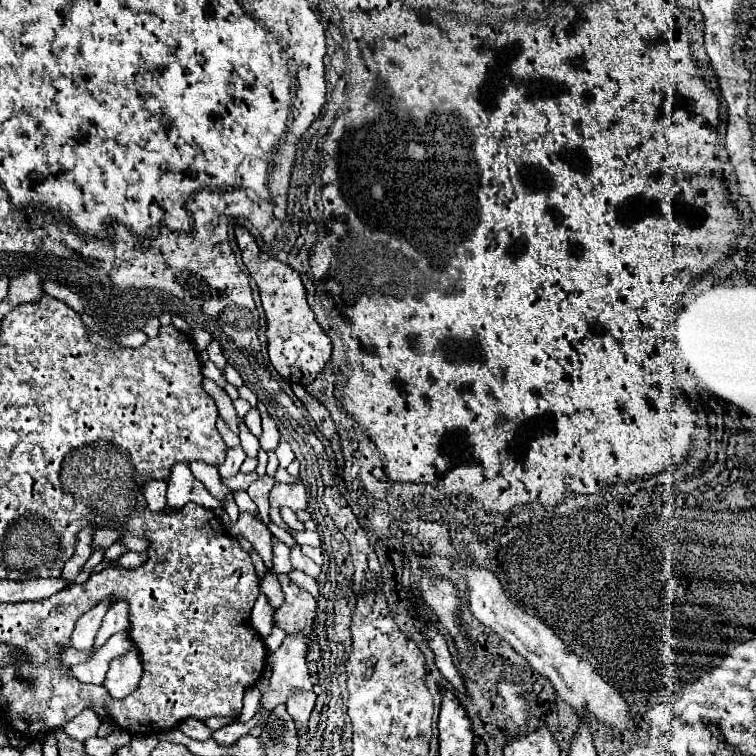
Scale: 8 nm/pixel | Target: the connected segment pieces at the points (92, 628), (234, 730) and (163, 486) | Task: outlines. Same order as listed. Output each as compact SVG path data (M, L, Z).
M113 596L107 598L107 600L101 600L99 604L95 604L91 610L87 610L75 624L75 630L73 630L73 636L71 636L71 648L77 648L77 650L85 650L93 644L99 628L101 628L101 620L105 616L105 612L109 610L109 606L113 604Z
M259 712L249 720L249 722L233 722L233 724L227 724L227 726L223 726L223 728L219 728L219 730L215 730L213 732L213 738L221 744L221 746L229 746L229 744L235 744L239 738L243 738L243 736L249 736L251 734L251 730L257 726L257 722L259 722Z
M149 482L145 488L147 506L153 512L159 512L167 504L167 482Z

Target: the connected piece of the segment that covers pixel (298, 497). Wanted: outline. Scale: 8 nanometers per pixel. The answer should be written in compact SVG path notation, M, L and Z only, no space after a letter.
M277 484L271 490L271 522L283 528L285 532L291 532L291 528L281 520L279 508L289 506L293 512L305 510L307 508L307 496L305 496L305 486L299 484Z

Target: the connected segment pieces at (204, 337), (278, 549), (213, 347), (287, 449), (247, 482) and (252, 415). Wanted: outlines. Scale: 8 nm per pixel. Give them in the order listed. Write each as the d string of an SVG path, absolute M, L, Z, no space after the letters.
M193 330L191 338L193 338L193 342L195 342L195 348L197 348L199 352L203 352L203 350L205 350L205 346L211 342L211 336L209 336L209 332L205 332L205 330Z
M273 540L273 574L287 574L291 572L291 562L289 562L289 548L279 542Z
M215 340L207 346L207 350L205 350L205 352L209 354L209 360L211 360L219 370L223 370L223 368L225 368L225 358L223 358L221 348L219 348L219 344L217 344Z
M281 440L281 442L279 442L275 454L277 454L277 458L279 458L279 466L281 466L281 468L287 468L289 462L295 458L295 454L293 454L293 450L291 450L291 446L289 446L287 440Z
M239 472L237 476L227 478L225 484L237 492L237 490L247 490L247 488L251 486L251 482L255 482L257 478L259 478L259 476L257 476L255 472L253 472L253 474L243 474L243 472Z
M251 408L251 410L245 414L243 422L245 422L245 426L247 426L257 438L261 436L261 414L259 414L255 408Z

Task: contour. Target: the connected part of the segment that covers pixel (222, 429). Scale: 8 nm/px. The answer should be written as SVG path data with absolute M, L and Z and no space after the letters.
M221 417L217 419L217 429L224 438L225 444L229 444L230 448L233 448L240 444L238 435L233 434L233 432L226 425L225 420L223 420Z

